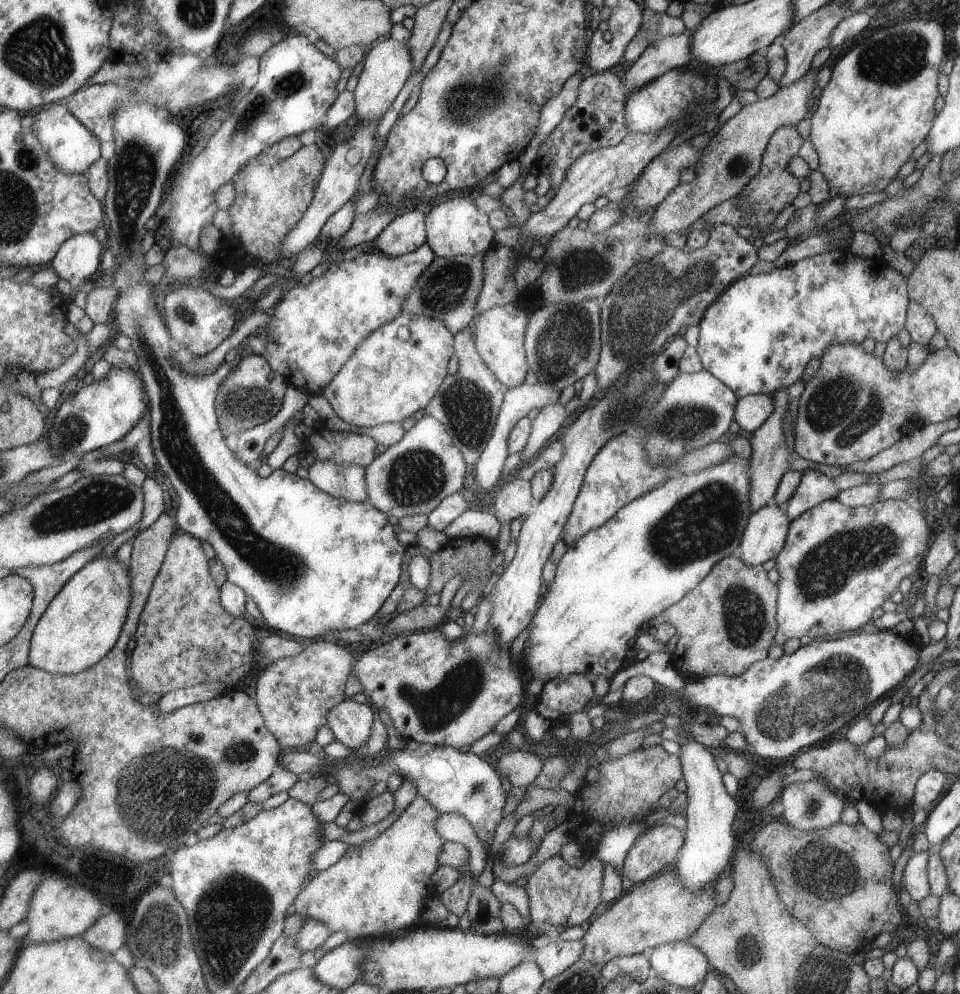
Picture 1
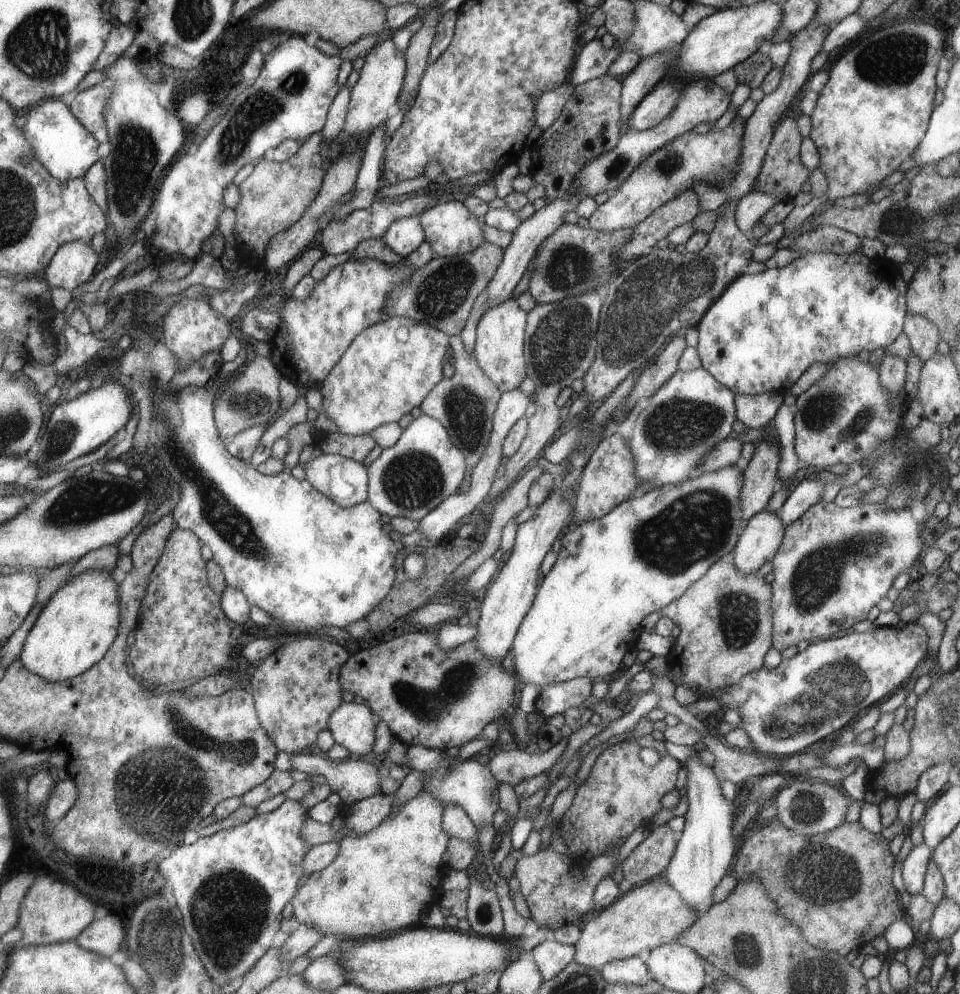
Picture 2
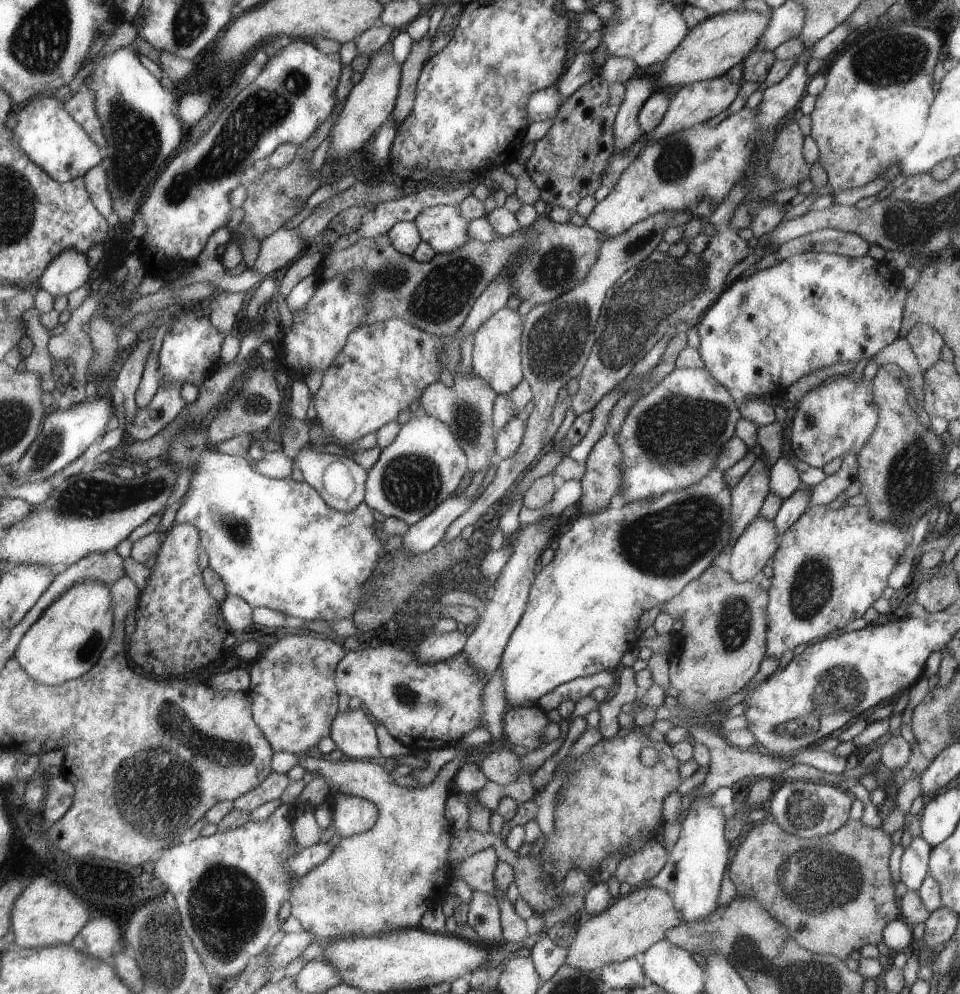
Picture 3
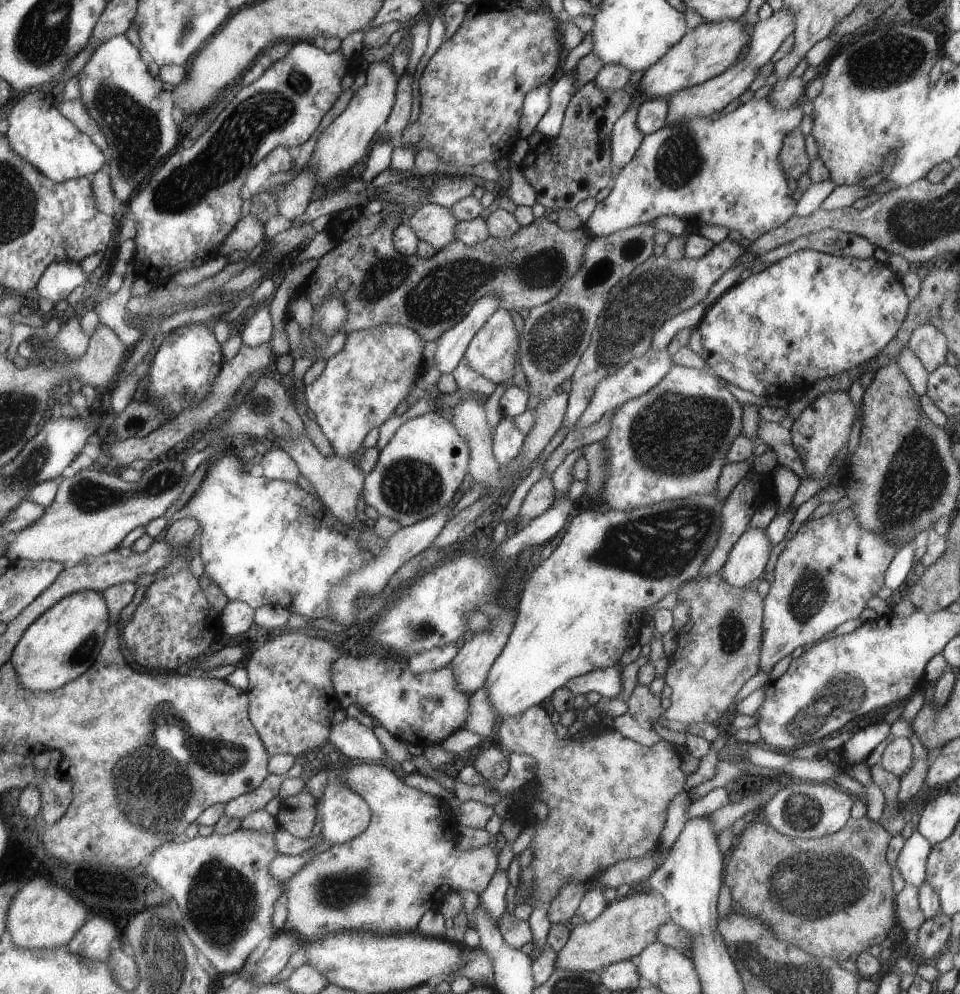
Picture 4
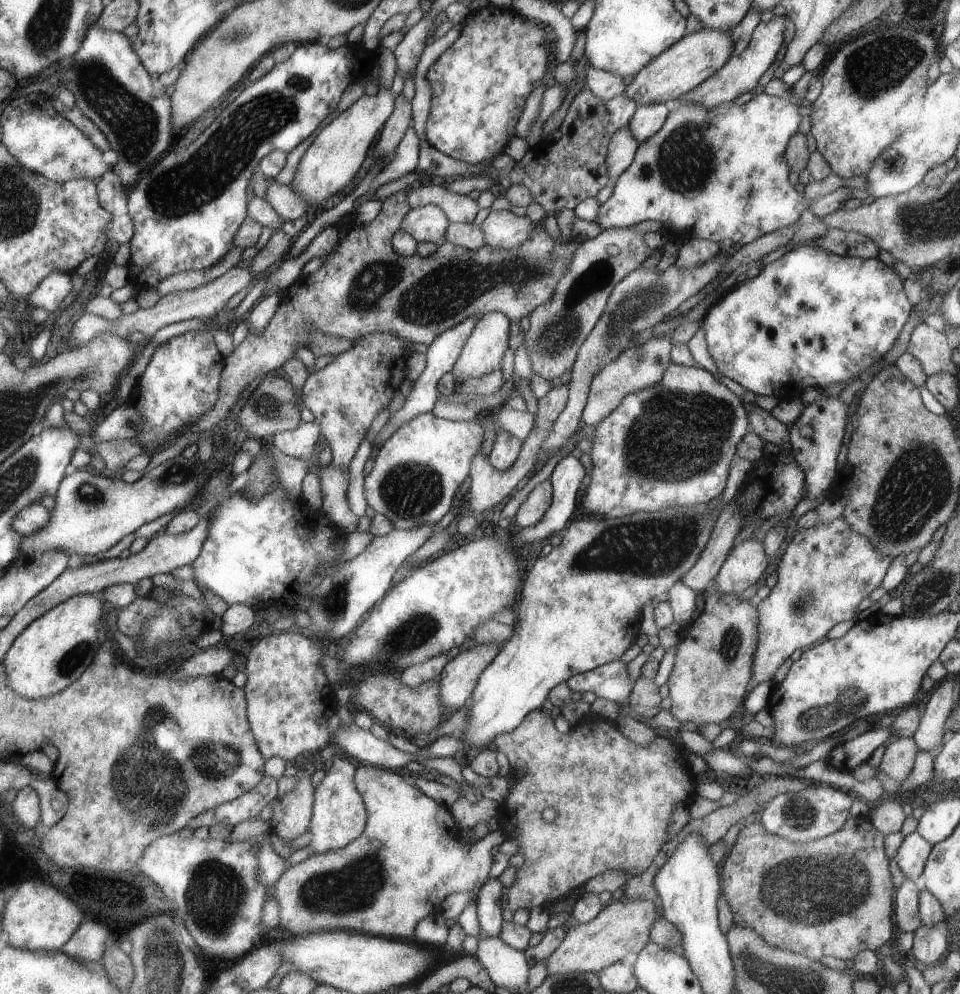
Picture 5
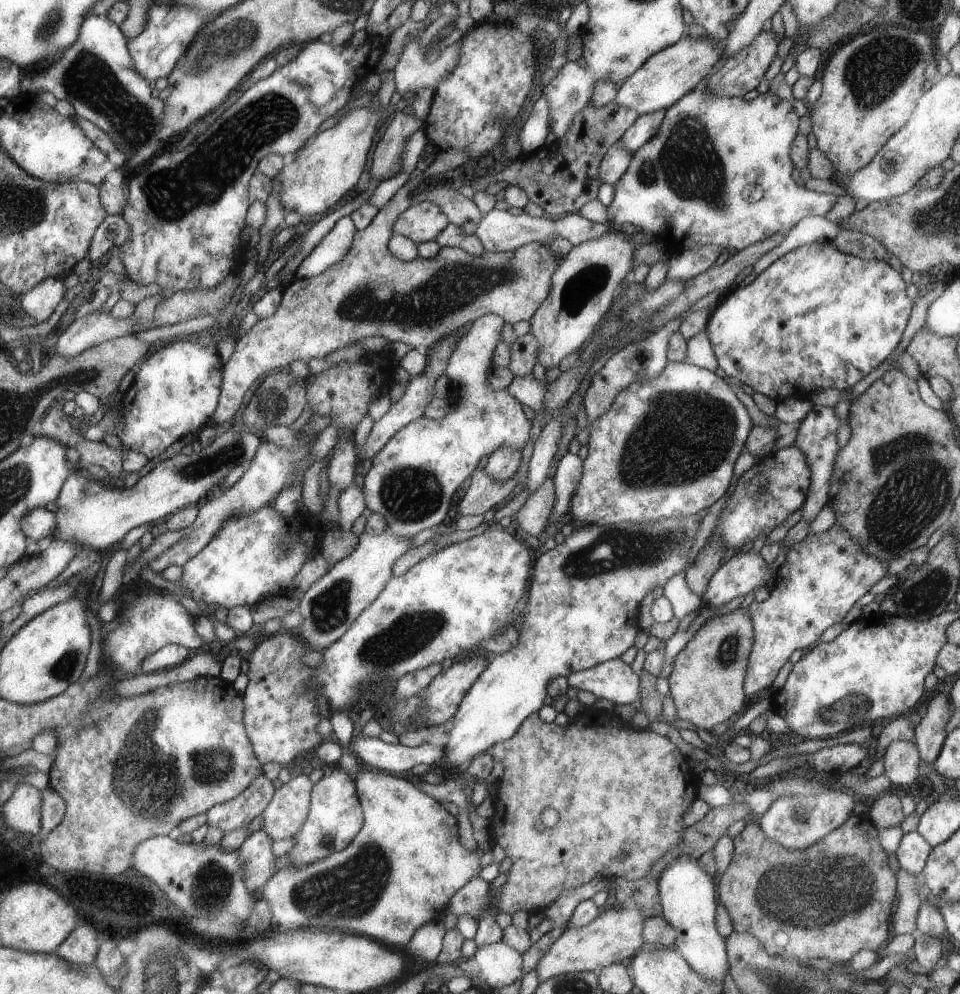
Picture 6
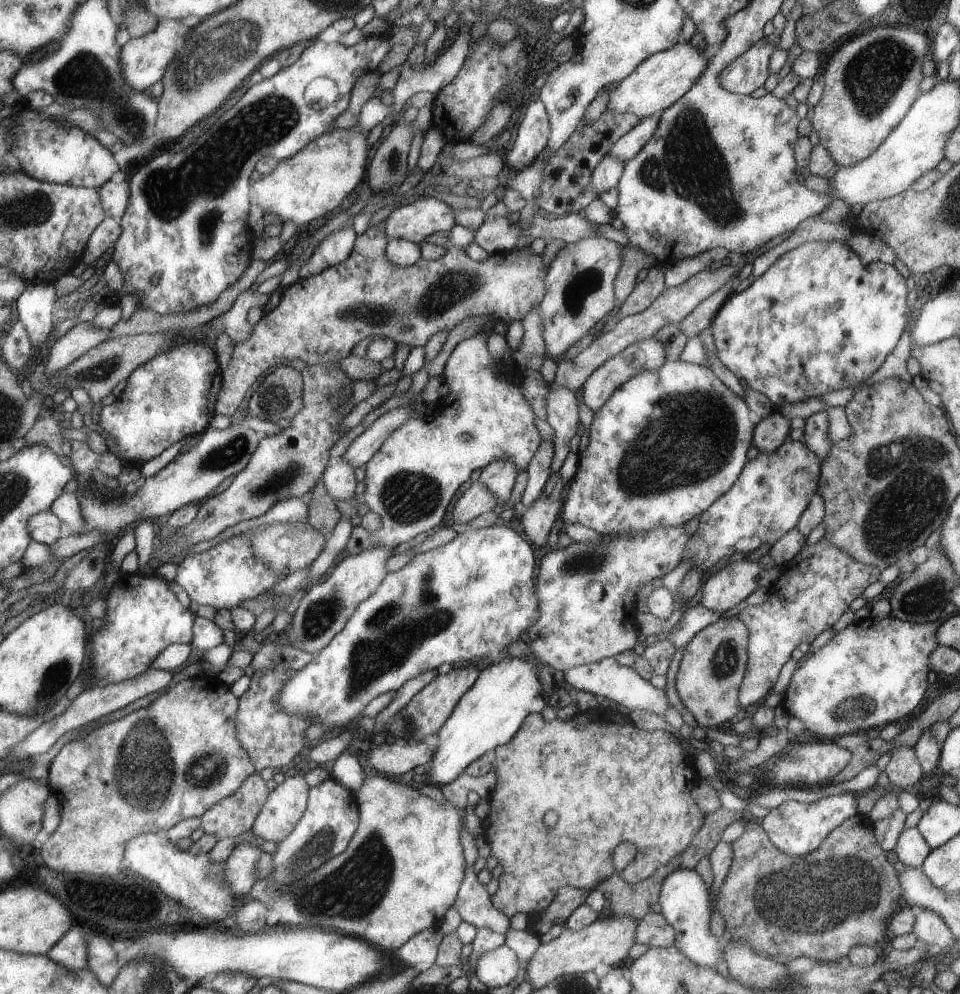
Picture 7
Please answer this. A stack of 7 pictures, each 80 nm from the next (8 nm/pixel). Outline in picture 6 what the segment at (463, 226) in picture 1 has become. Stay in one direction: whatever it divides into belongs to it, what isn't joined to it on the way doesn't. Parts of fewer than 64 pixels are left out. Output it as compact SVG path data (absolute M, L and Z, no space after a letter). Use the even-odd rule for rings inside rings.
M418 202L408 206L392 226L394 234L406 236L416 245L436 241L436 236L448 226L450 220L434 202Z

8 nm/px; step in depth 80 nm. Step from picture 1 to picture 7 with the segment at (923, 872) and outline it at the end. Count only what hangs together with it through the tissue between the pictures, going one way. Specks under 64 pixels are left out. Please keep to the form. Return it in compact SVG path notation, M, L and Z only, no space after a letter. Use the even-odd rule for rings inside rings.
M904 828L894 848L898 861L914 868L921 868L931 855L931 847L918 828Z

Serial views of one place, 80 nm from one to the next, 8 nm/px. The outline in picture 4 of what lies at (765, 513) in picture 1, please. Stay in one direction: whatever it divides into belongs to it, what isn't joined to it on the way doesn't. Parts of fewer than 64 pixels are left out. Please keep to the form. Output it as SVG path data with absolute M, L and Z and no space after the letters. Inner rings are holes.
M750 528L730 550L720 574L734 588L748 587L766 570L772 550L764 528Z

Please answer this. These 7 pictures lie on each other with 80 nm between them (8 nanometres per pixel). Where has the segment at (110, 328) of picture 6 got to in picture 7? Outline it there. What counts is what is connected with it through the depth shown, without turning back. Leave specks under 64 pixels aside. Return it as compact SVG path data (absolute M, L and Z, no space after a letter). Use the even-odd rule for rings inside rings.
M92 320L76 324L52 346L52 353L42 376L48 376L48 380L50 380L50 376L68 368L72 362L78 360L92 348L99 347L108 334L110 334L108 328L104 328L104 330L96 328Z

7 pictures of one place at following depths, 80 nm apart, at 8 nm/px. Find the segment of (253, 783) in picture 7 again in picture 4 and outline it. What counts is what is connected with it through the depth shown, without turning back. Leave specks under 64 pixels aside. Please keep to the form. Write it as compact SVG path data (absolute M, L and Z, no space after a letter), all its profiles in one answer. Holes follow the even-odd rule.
M268 773L266 781L259 789L226 803L226 806L224 806L224 816L242 820L248 814L264 809L272 799L279 795L283 778L283 776Z

